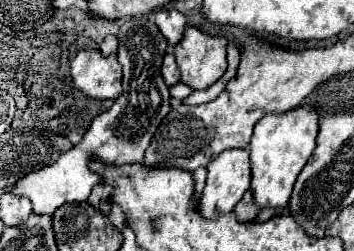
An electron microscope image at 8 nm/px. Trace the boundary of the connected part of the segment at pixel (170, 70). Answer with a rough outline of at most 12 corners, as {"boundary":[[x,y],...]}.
{"boundary":[[167,54],[161,74],[167,86],[179,82],[179,68],[173,54]]}

